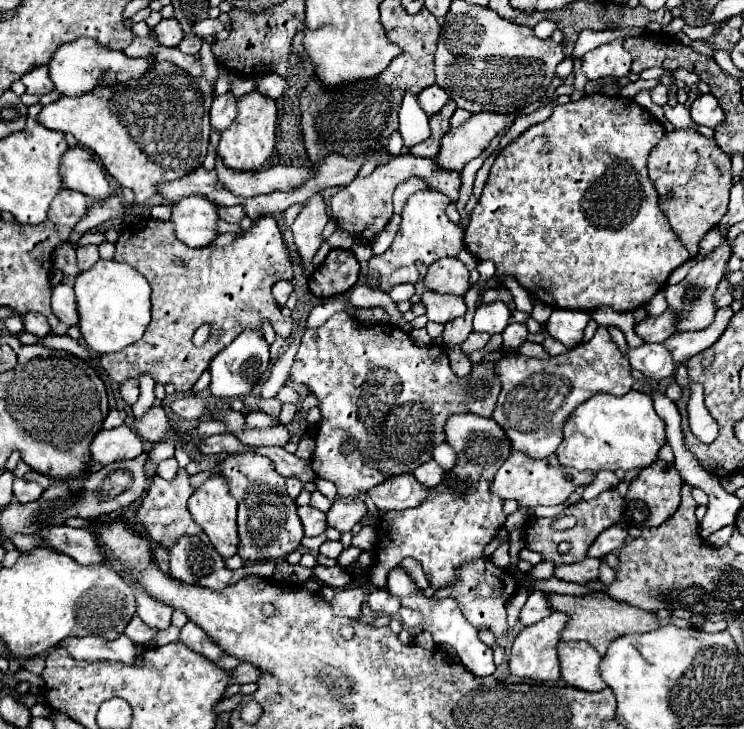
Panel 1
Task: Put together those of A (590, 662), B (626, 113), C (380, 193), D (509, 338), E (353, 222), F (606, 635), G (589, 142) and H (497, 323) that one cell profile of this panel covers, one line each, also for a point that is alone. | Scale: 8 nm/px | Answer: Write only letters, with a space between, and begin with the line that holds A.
A
B G
C E
D
F
H

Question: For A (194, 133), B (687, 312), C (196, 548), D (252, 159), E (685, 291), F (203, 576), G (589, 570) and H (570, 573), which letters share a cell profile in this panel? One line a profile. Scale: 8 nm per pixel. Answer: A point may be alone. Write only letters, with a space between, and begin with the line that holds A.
A
B E
C F
D
G H

